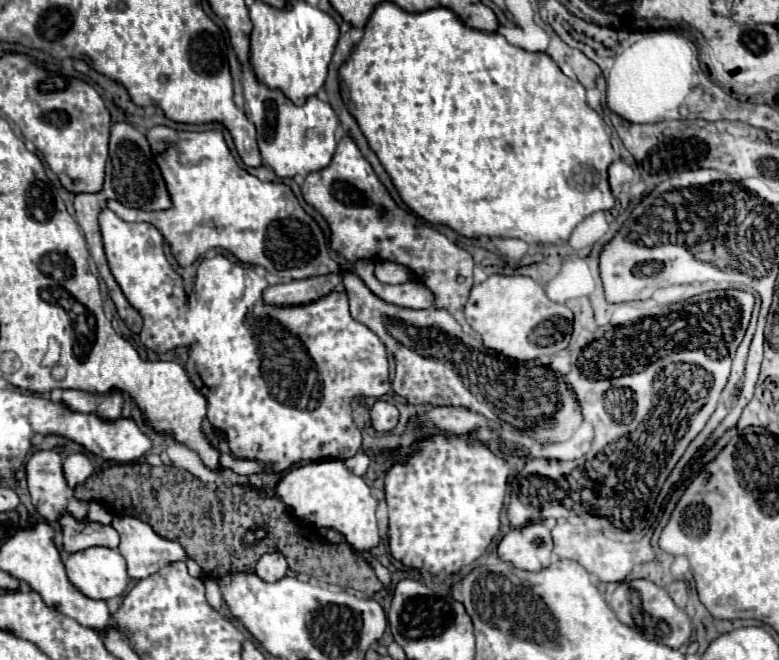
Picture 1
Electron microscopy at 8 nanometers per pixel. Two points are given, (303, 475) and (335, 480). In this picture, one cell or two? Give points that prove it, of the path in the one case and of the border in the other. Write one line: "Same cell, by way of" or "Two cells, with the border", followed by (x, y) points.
Same cell, by way of (320, 469)

